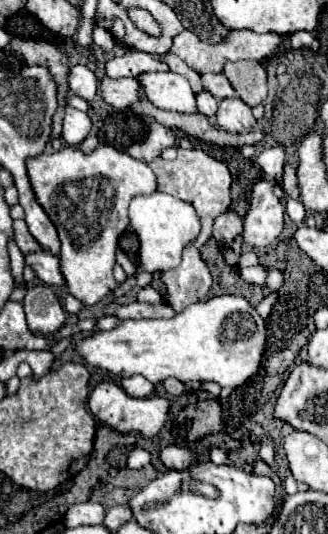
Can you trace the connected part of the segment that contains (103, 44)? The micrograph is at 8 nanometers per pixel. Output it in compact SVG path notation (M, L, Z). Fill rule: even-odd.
M95 26L93 28L92 38L93 43L105 52L111 52L113 50L114 39L108 30Z

